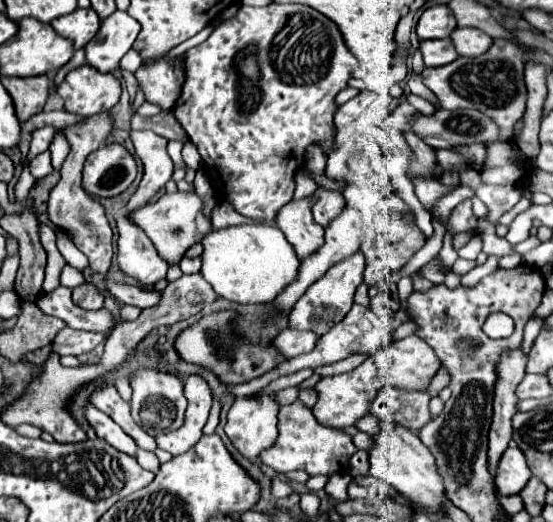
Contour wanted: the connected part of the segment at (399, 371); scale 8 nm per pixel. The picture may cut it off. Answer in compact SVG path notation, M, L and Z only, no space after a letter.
M408 336L402 340L396 340L390 344L386 350L378 352L374 358L368 358L362 368L354 368L352 372L322 378L316 384L318 390L318 402L312 408L316 420L324 426L352 426L360 416L368 414L370 400L374 398L374 392L382 388L386 382L394 382L398 388L426 388L430 378L438 372L440 360L434 356L432 348L424 342L418 340L418 336Z

